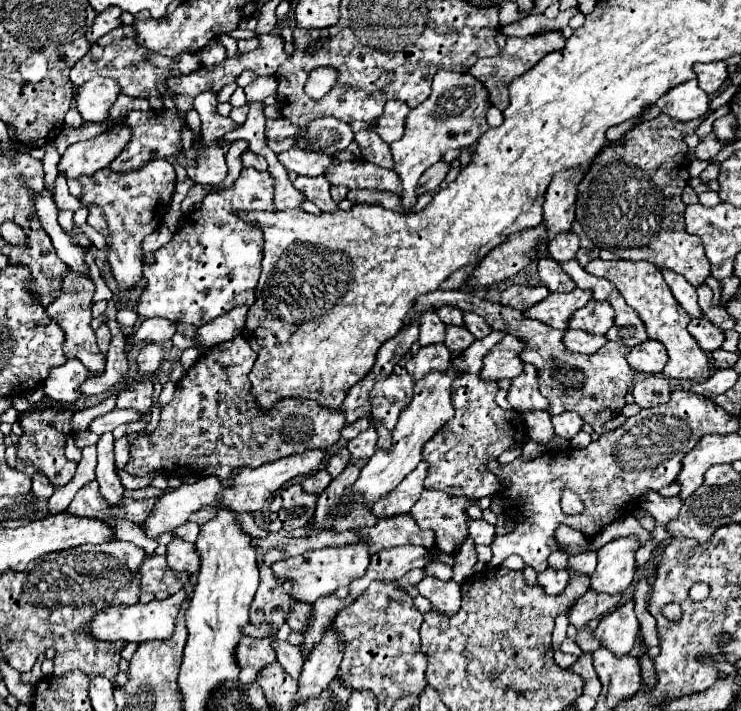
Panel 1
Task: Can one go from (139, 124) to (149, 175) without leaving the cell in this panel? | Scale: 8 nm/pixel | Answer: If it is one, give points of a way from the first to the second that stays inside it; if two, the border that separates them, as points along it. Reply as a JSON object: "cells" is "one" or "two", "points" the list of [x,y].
{"cells":"two","points":[[110,167],[110,170],[113,170],[114,172],[124,173],[140,169],[141,167],[147,165],[148,162],[151,162],[152,160],[167,159]]}

